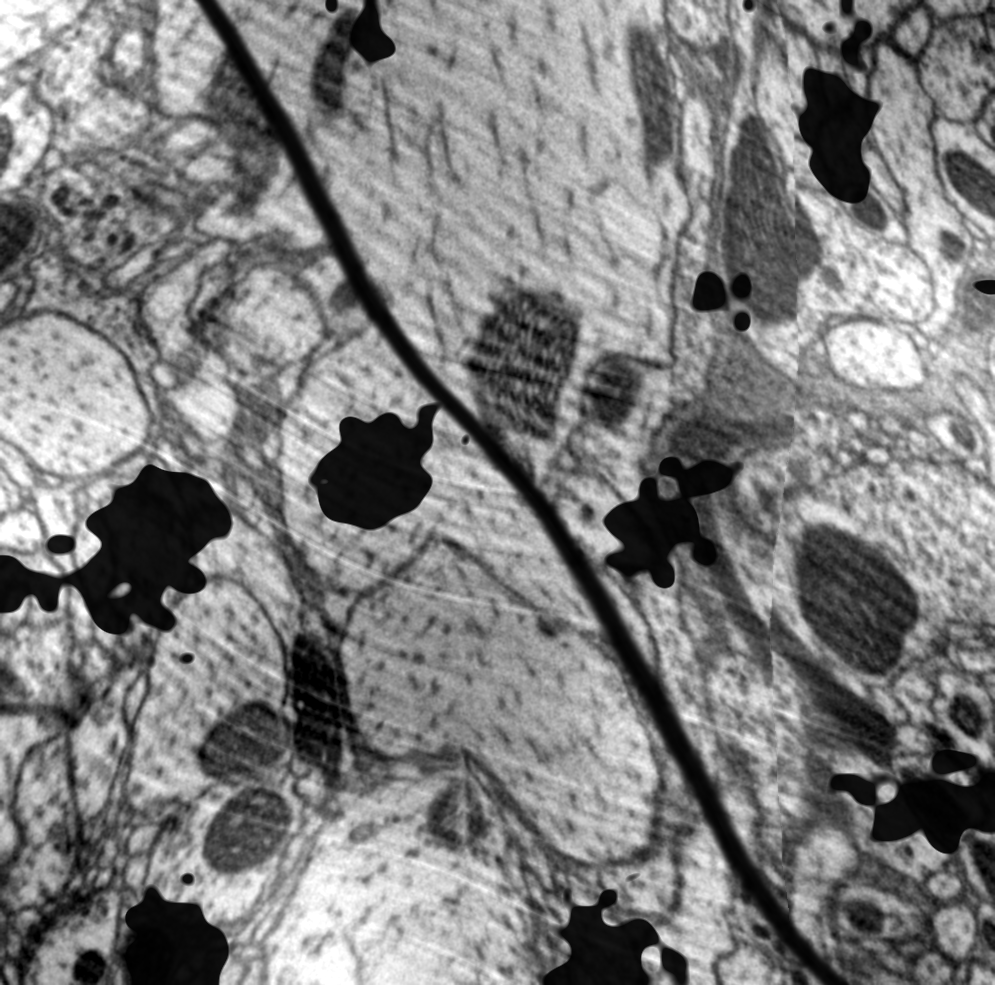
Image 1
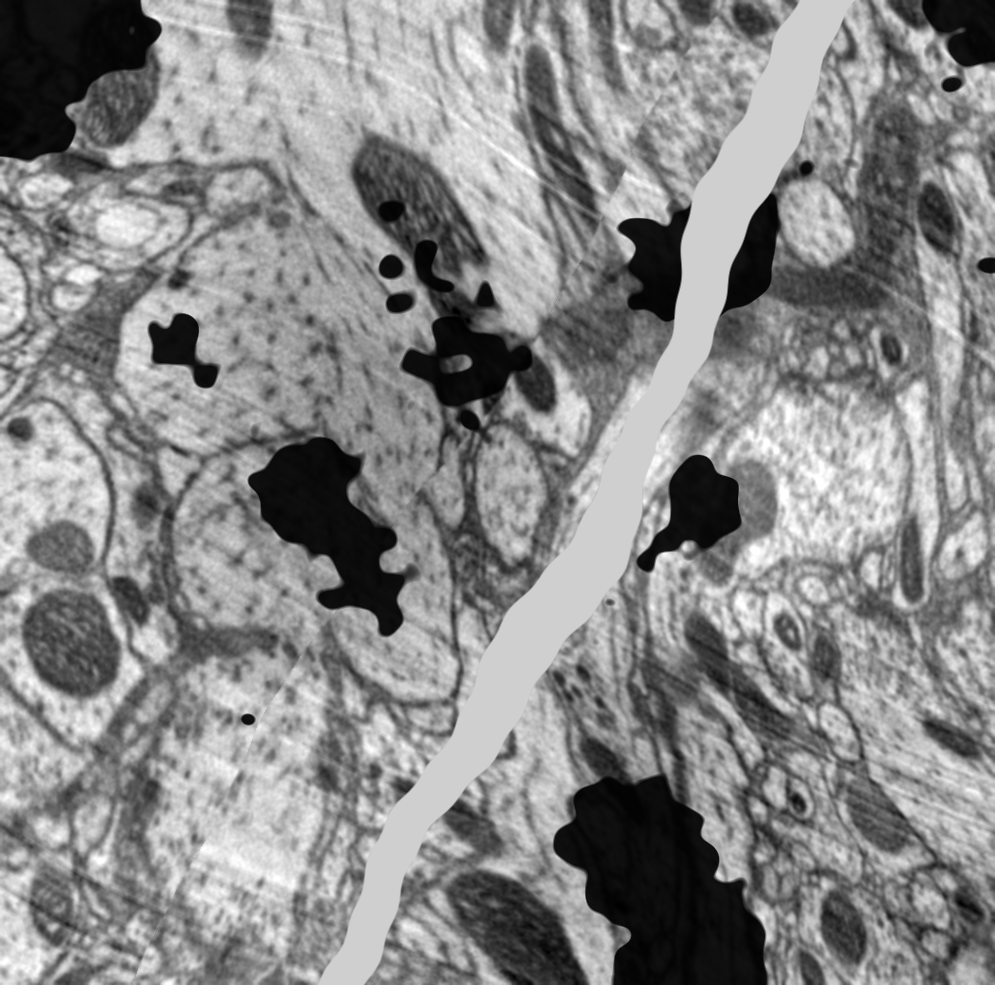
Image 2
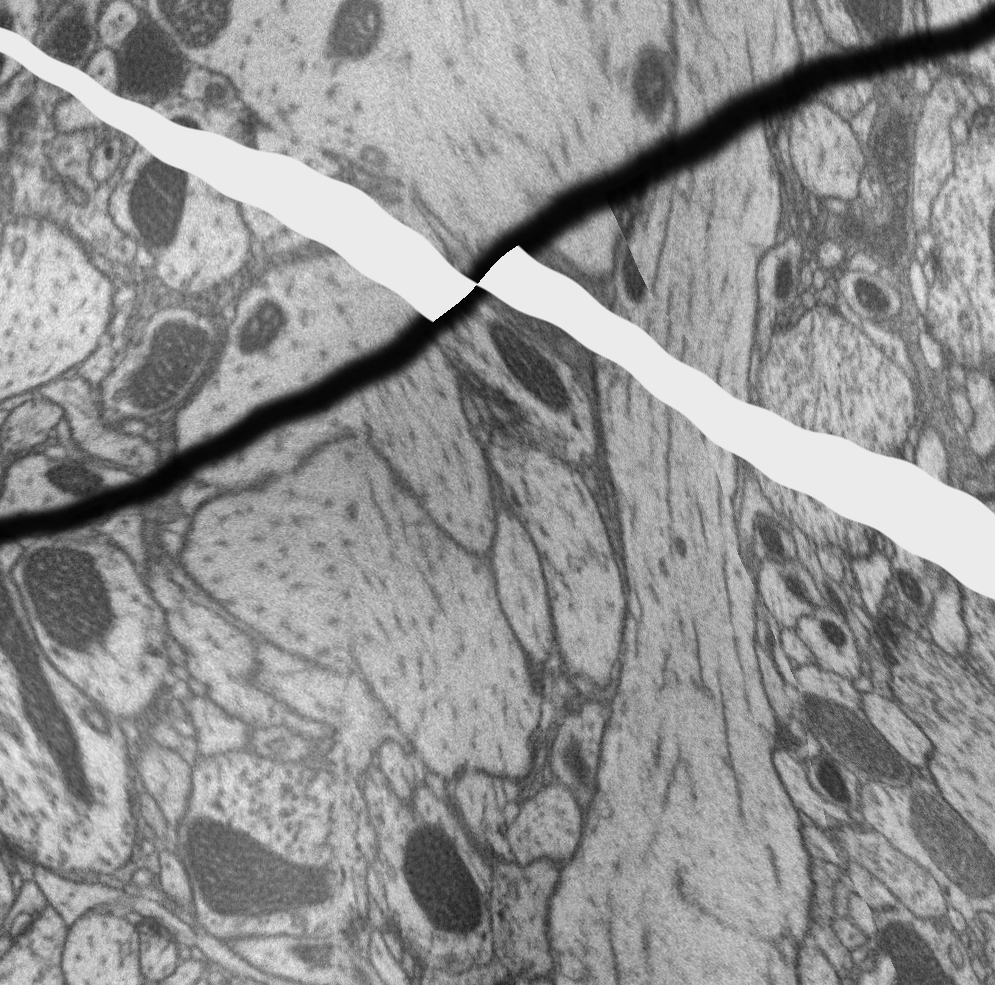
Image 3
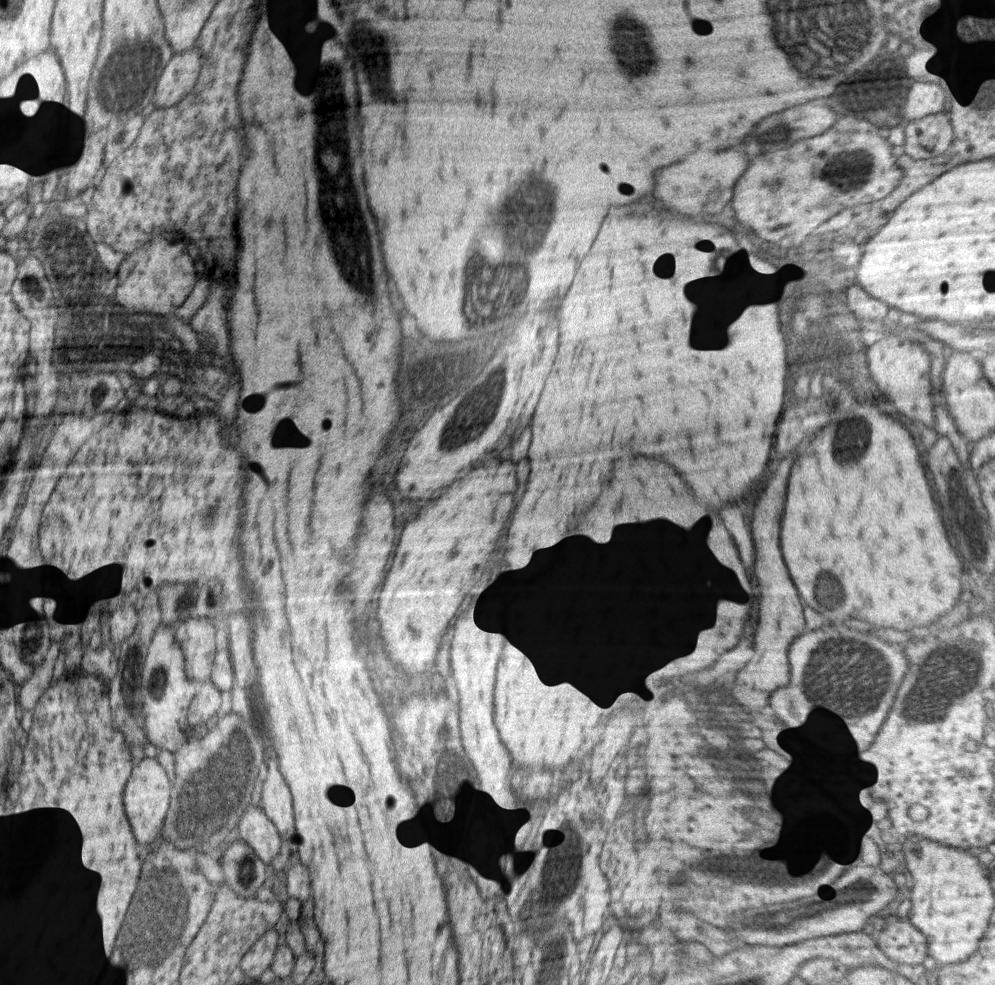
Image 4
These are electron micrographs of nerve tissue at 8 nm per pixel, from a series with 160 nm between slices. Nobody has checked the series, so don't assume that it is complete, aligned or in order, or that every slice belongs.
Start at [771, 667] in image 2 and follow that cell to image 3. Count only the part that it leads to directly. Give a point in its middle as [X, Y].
[833, 642]

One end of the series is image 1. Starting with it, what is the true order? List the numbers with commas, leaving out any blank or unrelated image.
1, 2, 4, 3

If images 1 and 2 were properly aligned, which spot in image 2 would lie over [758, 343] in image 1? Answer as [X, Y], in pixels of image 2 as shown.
[645, 177]

